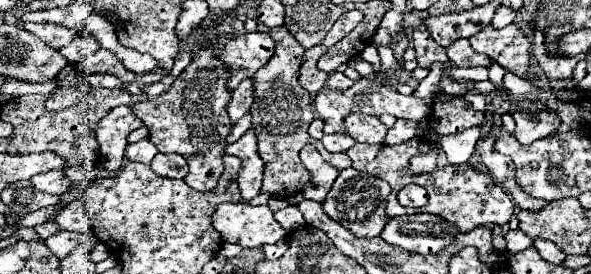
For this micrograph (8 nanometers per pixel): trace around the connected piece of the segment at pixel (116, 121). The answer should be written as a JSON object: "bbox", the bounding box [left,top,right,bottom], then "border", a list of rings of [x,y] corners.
{"bbox":[97,106,143,172],"border":[[[129,106],[113,108],[97,128],[97,142],[99,152],[105,160],[105,168],[115,172],[123,166],[123,154],[127,148],[127,136],[143,122],[133,114]]]}

